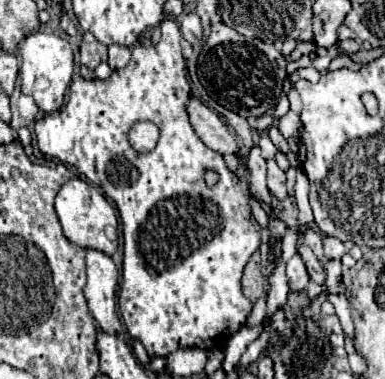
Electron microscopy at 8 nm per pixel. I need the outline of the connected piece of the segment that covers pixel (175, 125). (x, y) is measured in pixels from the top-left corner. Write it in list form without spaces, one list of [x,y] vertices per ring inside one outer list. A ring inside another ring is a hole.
[[[165,19],[157,45],[133,47],[129,65],[113,71],[107,81],[85,81],[77,77],[69,85],[67,107],[35,123],[39,151],[47,159],[59,159],[77,167],[93,185],[101,187],[119,209],[125,237],[119,313],[129,335],[139,339],[149,355],[169,355],[181,347],[221,347],[245,325],[253,309],[253,303],[241,291],[241,275],[249,257],[259,249],[259,233],[251,223],[251,209],[241,181],[227,169],[223,157],[197,137],[189,123],[185,99],[190,92],[179,25]],[[137,121],[155,121],[161,127],[157,147],[149,153],[137,153],[127,141],[127,131]],[[207,169],[219,175],[215,185],[205,183],[203,175]]]

